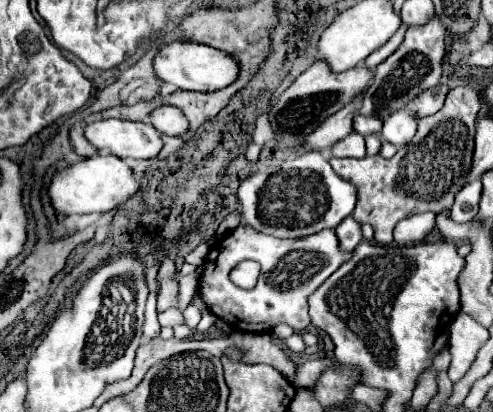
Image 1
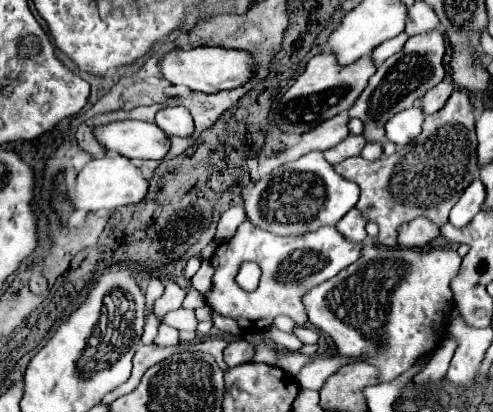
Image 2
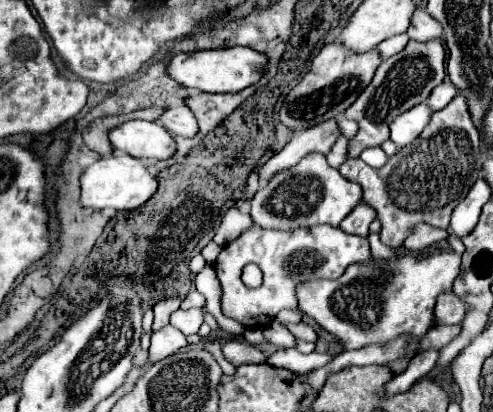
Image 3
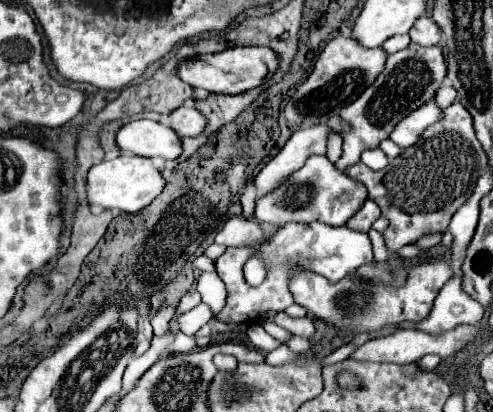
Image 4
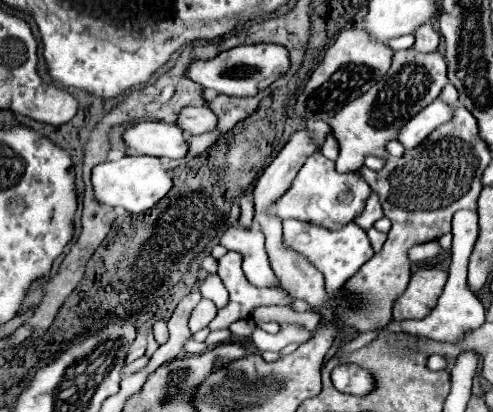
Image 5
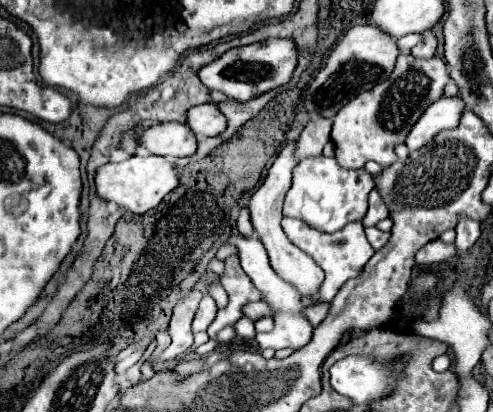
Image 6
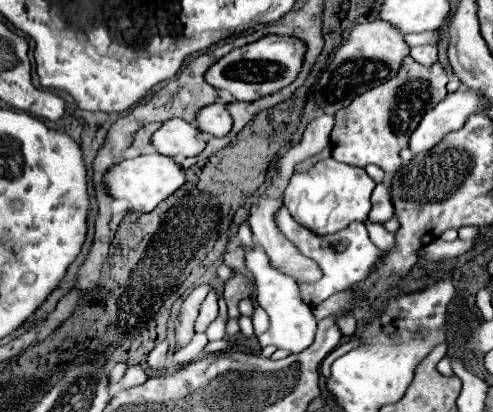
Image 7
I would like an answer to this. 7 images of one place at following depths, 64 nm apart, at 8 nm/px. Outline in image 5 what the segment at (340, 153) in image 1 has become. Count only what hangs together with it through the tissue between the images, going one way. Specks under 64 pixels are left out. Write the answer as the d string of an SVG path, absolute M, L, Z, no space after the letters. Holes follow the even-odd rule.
M332 134L326 138L326 142L322 146L322 154L326 158L330 158L330 160L336 160L336 156L338 156L338 142L336 142L336 138Z

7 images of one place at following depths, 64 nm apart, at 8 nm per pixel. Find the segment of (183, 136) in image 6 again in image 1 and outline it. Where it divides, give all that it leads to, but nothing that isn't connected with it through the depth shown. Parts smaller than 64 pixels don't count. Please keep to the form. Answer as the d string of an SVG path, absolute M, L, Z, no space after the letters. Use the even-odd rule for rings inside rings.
M100 120L86 128L86 138L98 150L110 150L118 158L156 158L164 146L160 132L146 122Z

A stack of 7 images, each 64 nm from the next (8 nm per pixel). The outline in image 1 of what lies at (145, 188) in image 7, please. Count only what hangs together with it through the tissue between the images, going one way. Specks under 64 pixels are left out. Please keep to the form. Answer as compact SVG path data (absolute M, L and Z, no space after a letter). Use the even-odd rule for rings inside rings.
M98 150L98 156L86 158L80 164L58 170L50 184L50 200L58 214L90 214L90 212L108 212L132 198L140 190L132 168L110 150Z

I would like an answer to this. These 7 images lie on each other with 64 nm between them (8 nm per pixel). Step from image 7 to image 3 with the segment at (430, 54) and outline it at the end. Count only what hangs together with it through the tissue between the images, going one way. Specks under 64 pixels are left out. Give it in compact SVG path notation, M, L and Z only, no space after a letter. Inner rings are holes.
M420 6L414 12L412 24L408 28L408 36L410 40L420 40L420 42L428 42L434 38L442 38L442 24L438 20L434 20L424 6Z

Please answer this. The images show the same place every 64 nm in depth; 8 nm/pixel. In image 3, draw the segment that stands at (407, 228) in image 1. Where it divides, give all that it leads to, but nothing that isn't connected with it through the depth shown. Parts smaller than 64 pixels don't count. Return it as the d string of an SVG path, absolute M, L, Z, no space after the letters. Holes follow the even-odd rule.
M418 224L414 228L414 232L410 234L410 238L404 242L404 246L408 250L424 250L432 244L436 244L438 240L444 240L448 236L446 230L440 230L440 228L432 228L428 224Z

